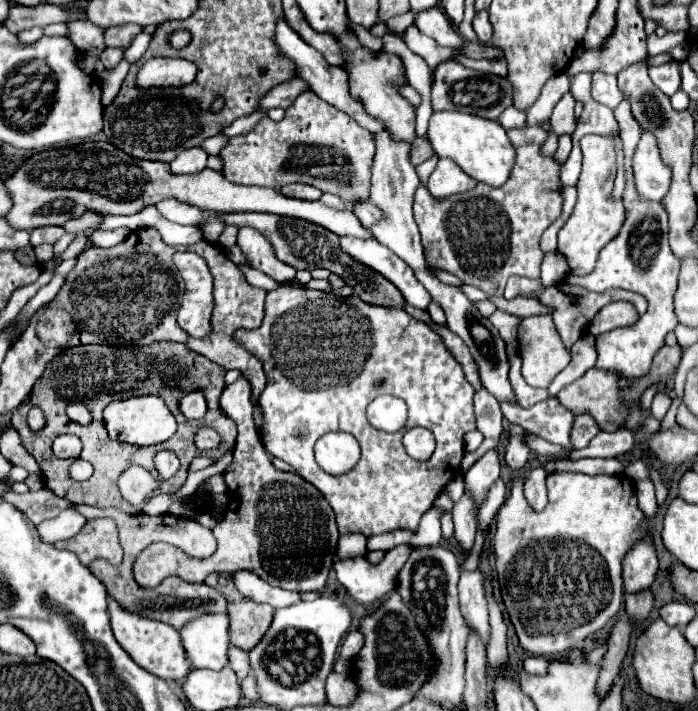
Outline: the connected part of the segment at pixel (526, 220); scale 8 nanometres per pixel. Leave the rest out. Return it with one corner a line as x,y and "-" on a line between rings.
565,72
549,78
541,96
525,110
525,128
507,132
517,152
517,160
509,180
501,188
479,182
473,190
443,200
433,198
425,186
417,188
413,216
421,232
425,260
429,260
433,268
455,274
461,282
471,284
489,296
503,296
509,276
539,278
543,260
539,238
561,214
561,166
553,158
543,158
539,154
539,144
547,138
543,124
549,120
557,100
569,90
569,80
569,74

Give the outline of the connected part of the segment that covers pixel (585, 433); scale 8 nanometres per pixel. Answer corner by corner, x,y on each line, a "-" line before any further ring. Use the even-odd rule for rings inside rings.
585,414
585,416
575,416
573,420
573,428
571,428
571,446
575,450
585,448
591,438
595,438
601,430
597,428
597,422
593,420
593,416

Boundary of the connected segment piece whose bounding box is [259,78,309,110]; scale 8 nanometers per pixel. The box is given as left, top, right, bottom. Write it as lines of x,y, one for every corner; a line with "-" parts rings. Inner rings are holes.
289,80
289,82
283,82
283,84
277,84
269,94
265,94
261,98
261,108
269,110
269,108
289,108
289,104
293,104
293,100
301,94
301,92
307,92
309,90
309,84
305,84
305,80

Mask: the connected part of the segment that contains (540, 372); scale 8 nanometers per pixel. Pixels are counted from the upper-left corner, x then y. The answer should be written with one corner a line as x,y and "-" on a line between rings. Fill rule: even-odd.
535,315
526,317
519,325
518,338
523,356
523,378
537,388
547,388
553,378
569,364
571,354
569,350
561,344
561,338
557,338
559,334
553,328
553,322
549,315

